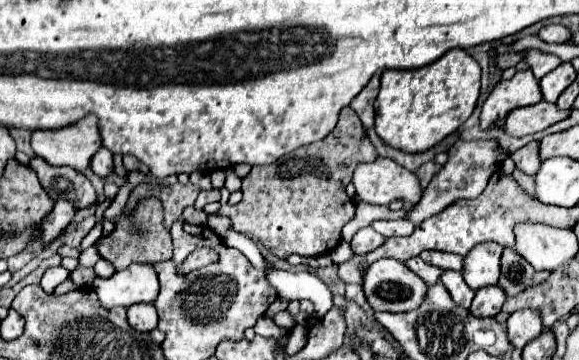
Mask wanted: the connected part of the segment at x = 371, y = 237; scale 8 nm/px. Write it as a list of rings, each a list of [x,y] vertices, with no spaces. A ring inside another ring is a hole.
[[[368,226],[368,228],[358,230],[350,244],[352,244],[354,254],[368,254],[370,250],[376,250],[376,246],[382,246],[382,242],[384,242],[384,236],[374,232],[372,226]]]

